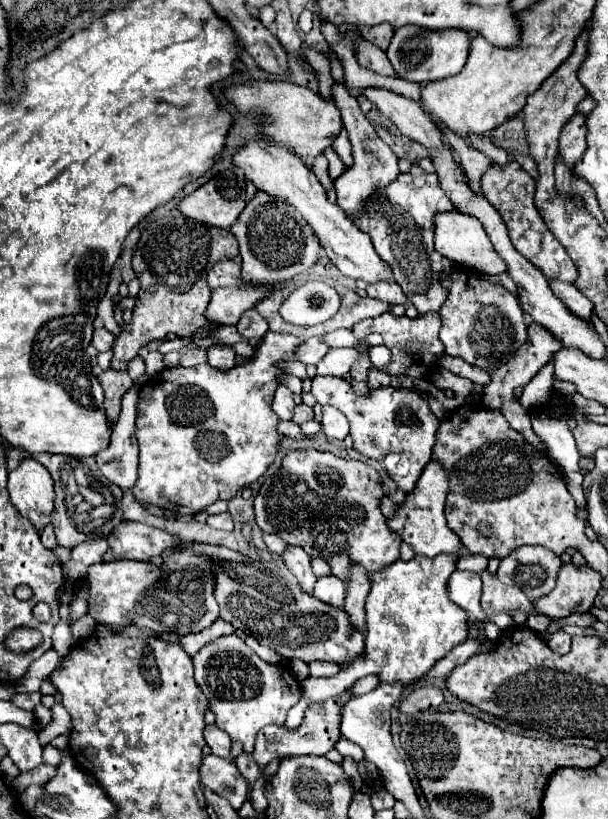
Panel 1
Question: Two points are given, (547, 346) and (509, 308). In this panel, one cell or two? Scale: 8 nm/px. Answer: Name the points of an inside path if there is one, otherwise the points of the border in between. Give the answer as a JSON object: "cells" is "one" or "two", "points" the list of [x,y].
{"cells":"two","points":[[490,372],[496,371],[501,365],[508,363],[515,357],[515,353],[518,353],[519,347],[522,347],[524,342],[527,342],[528,323]]}

